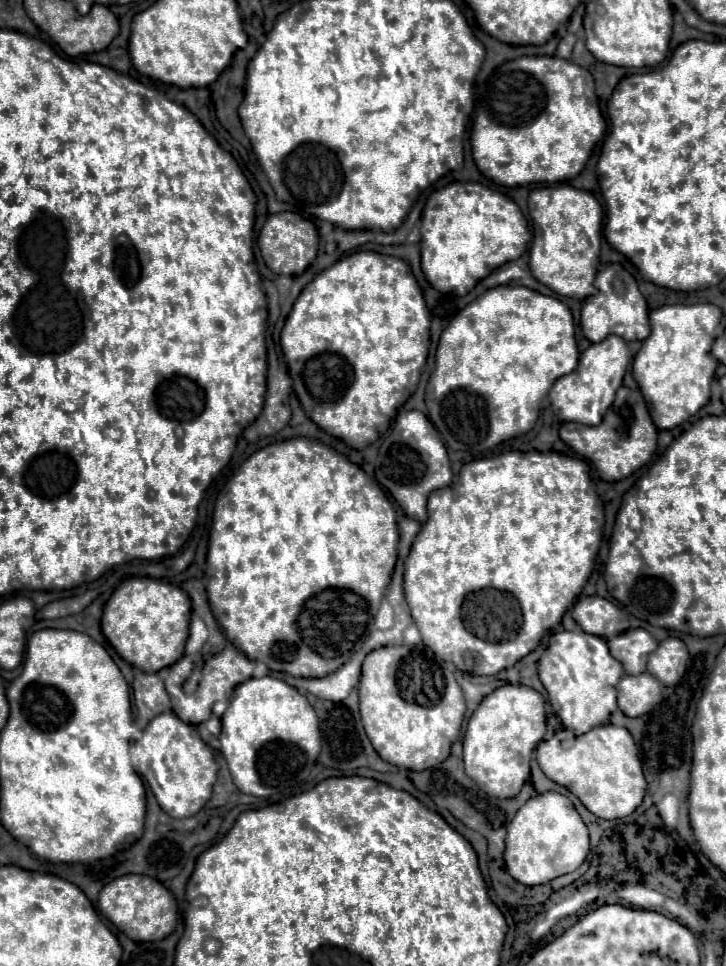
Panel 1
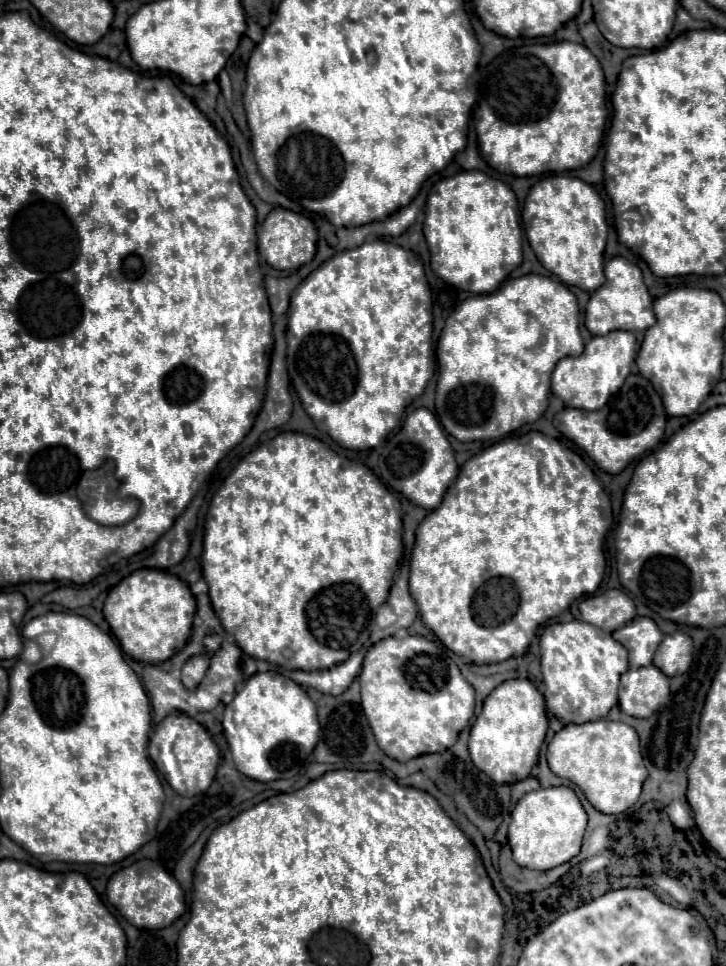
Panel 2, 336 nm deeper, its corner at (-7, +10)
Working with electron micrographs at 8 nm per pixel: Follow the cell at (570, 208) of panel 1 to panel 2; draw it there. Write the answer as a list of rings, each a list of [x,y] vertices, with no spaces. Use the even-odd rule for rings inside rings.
[[[547,176],[537,182],[523,206],[521,222],[539,262],[567,286],[593,292],[603,282],[603,250],[607,242],[605,204],[587,182],[569,176]]]

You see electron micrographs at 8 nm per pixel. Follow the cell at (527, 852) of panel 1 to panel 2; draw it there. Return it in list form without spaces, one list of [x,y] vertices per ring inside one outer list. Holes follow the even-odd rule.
[[[569,786],[539,788],[527,792],[511,812],[509,846],[513,860],[531,870],[551,870],[569,862],[581,850],[581,840],[587,828],[587,814]]]

